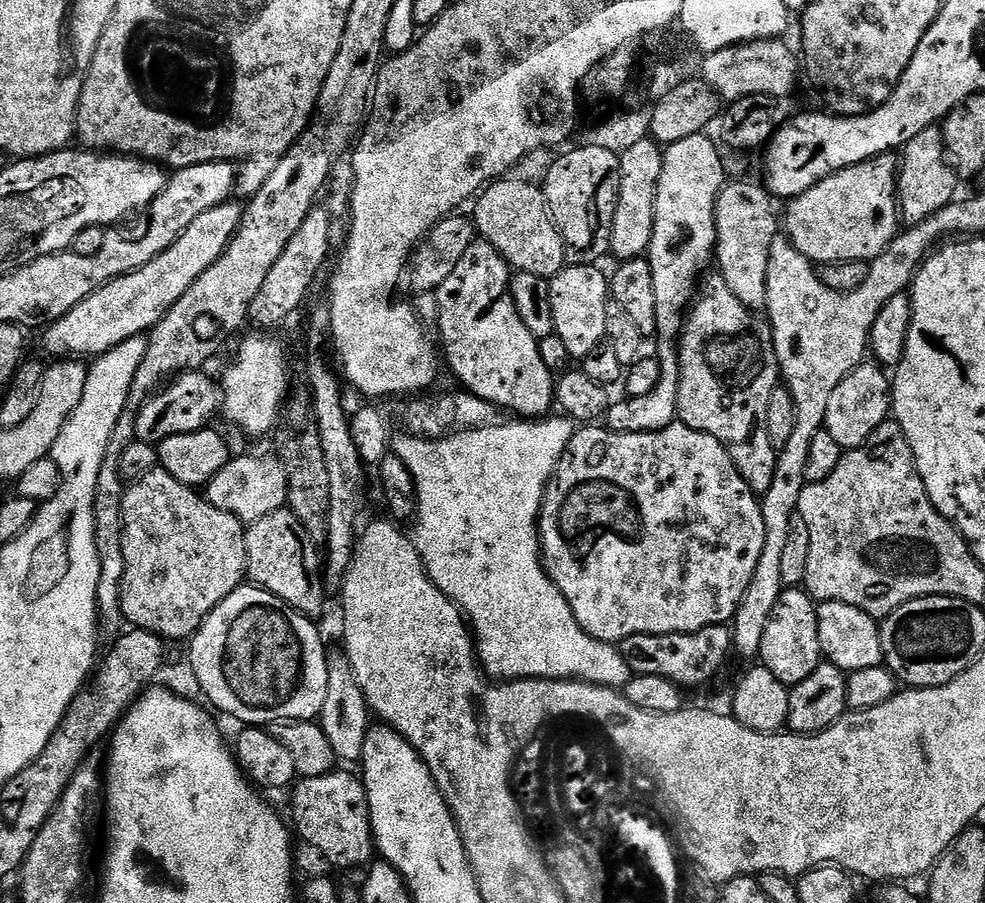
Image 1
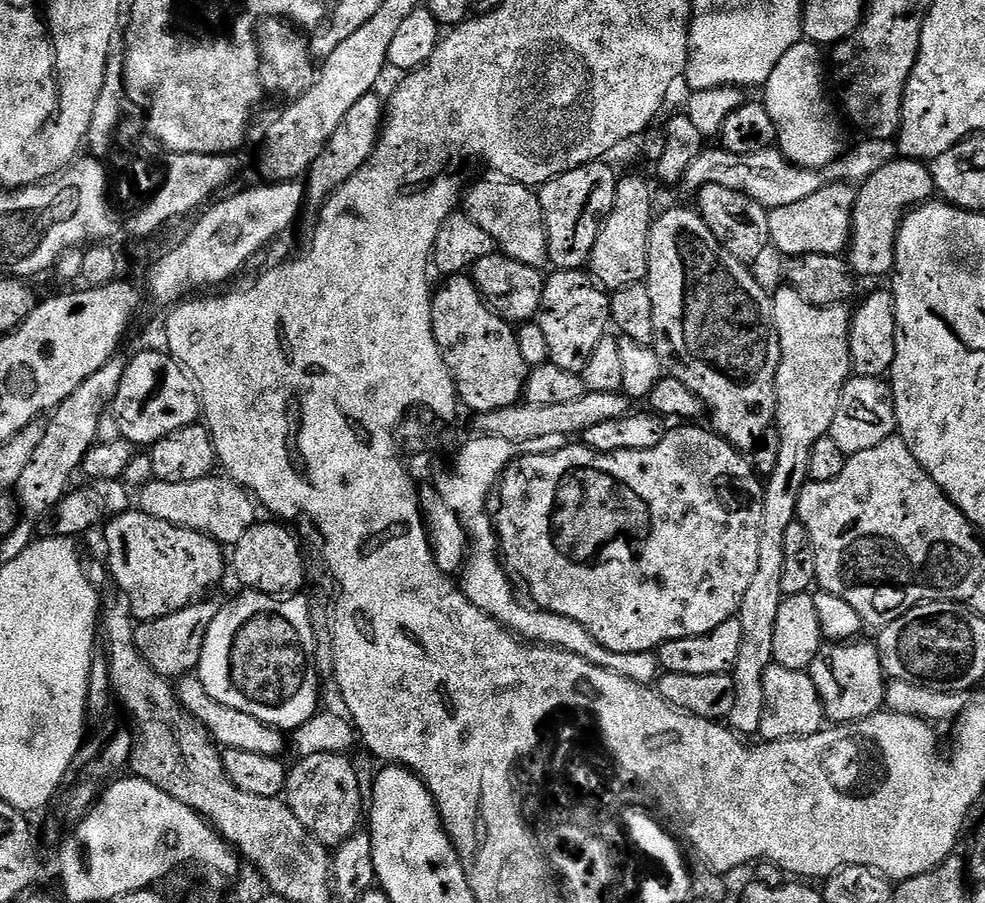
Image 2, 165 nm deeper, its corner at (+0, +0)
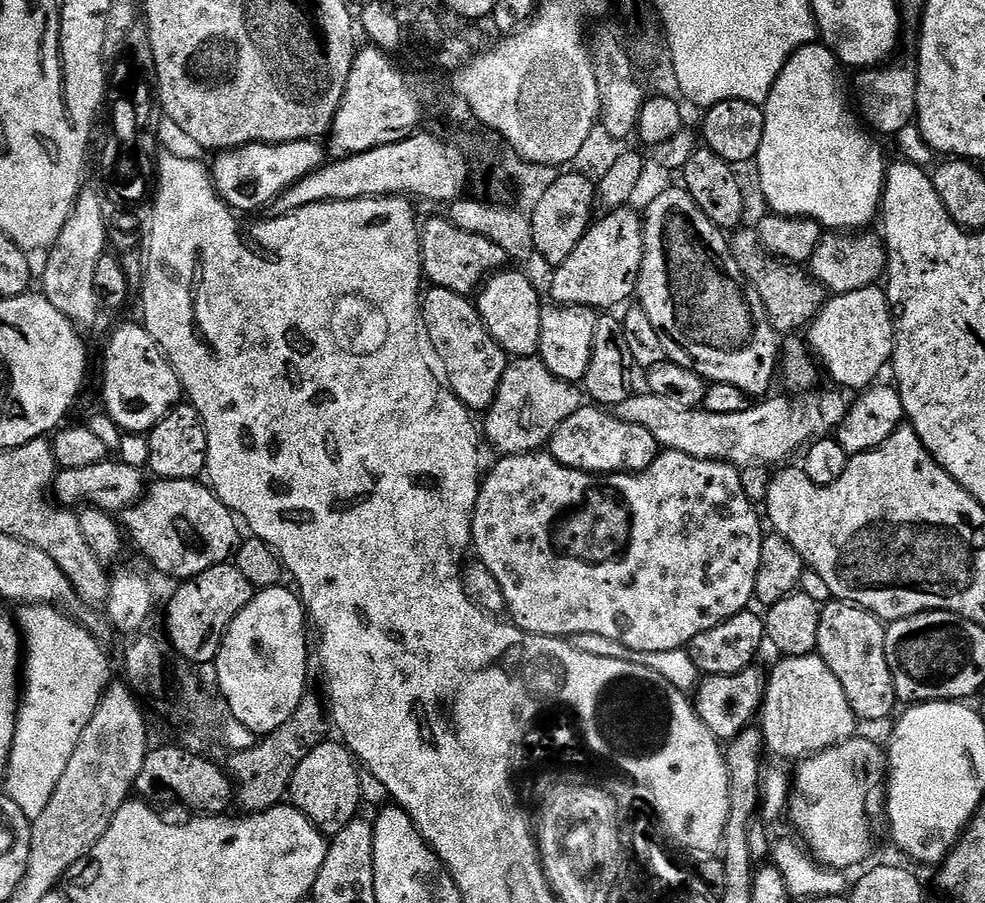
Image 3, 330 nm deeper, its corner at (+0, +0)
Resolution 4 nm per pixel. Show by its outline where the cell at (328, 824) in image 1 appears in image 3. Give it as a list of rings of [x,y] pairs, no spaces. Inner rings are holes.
[[[325,742],[319,744],[310,754],[298,770],[294,770],[294,778],[290,789],[290,800],[295,808],[314,826],[323,832],[325,837],[331,838],[338,835],[350,821],[357,819],[362,801],[359,794],[358,772],[359,767],[351,752],[343,743]]]

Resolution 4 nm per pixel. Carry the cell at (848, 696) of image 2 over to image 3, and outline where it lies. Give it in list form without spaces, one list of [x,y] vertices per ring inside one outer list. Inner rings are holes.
[[[829,600],[820,609],[815,655],[820,656],[822,662],[830,666],[834,678],[842,682],[846,702],[850,702],[857,721],[884,720],[892,711],[897,711],[894,678],[886,662],[886,624],[872,612],[845,600]]]

